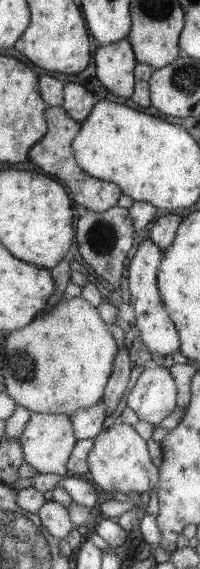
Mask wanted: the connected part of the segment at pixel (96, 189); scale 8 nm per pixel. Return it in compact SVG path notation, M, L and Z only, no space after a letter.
M54 106L47 111L47 124L49 130L37 144L30 148L29 160L39 166L43 172L49 176L55 176L71 189L71 196L81 208L102 213L117 205L117 200L121 196L118 185L111 181L104 181L97 177L92 177L75 160L73 151L73 140L78 134L81 124L74 119L62 106Z

